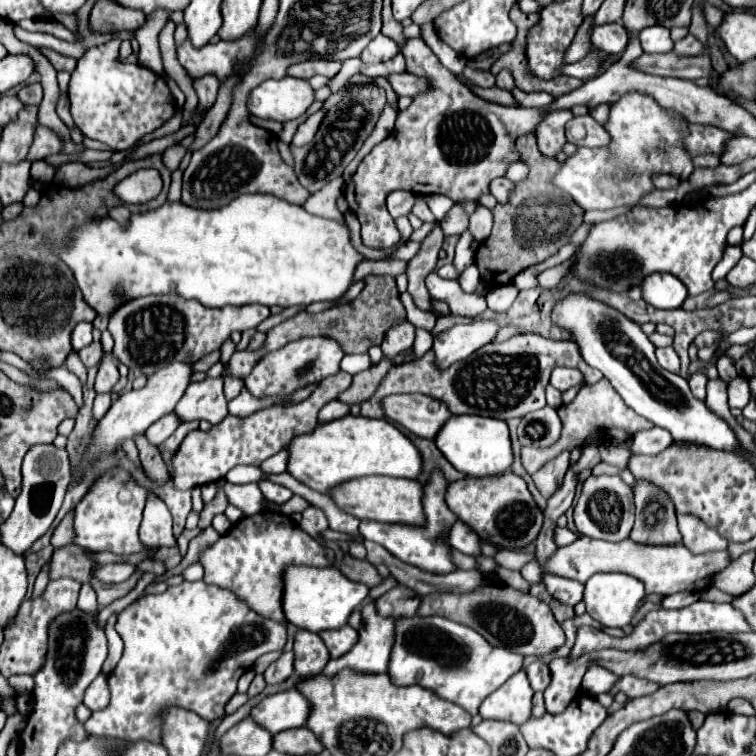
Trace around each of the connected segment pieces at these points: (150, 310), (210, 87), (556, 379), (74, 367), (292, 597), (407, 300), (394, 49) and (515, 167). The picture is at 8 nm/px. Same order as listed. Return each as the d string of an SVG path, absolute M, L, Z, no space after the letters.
M176 293L148 295L132 299L110 315L108 331L114 337L114 355L128 369L140 369L146 377L166 367L172 361L196 363L204 355L218 351L232 331L246 331L258 327L270 309L264 305L242 305L242 307L220 307L208 309L198 301L186 301Z
M212 73L200 77L194 81L194 89L196 89L196 95L200 99L200 107L212 107L212 103L216 101L216 93L218 93L218 87L220 87L220 79Z
M556 367L550 377L550 385L556 387L558 391L566 391L566 389L578 385L580 381L582 381L582 373L578 369L570 369L570 367Z
M72 351L72 353L68 355L68 359L66 359L66 367L68 367L72 373L76 373L76 377L80 379L82 385L86 383L86 367L84 367L82 361L78 359L78 353L76 353L76 351Z
M288 567L284 573L284 615L298 629L308 629L314 633L340 629L348 625L348 617L362 605L368 591L370 589L364 583L346 579L336 567Z
M407 291L400 294L400 300L404 309L406 309L406 319L414 325L414 327L426 327L428 331L434 329L436 325L436 315L430 313L430 311L422 311L420 307L416 307L412 295Z
M378 35L376 39L372 39L372 43L362 51L362 61L366 65L372 65L372 63L382 63L382 61L388 61L392 59L396 53L400 51L398 43L386 35Z
M516 161L516 163L510 163L508 165L508 171L506 171L506 179L510 179L510 181L522 181L524 177L526 177L526 173L528 173L528 167L524 165L524 163L520 163L520 161Z

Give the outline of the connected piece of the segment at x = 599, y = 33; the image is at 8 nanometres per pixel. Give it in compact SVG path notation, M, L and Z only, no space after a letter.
M606 23L592 31L592 43L608 55L616 55L628 45L628 31L620 23Z

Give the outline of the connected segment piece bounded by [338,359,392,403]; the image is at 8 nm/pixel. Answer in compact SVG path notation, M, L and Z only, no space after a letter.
M386 359L386 361L380 361L378 365L370 367L368 371L360 373L354 377L352 385L348 391L344 391L338 399L344 401L344 403L362 403L362 399L366 399L368 395L372 395L380 383L380 379L384 377L384 373L392 367L392 363Z

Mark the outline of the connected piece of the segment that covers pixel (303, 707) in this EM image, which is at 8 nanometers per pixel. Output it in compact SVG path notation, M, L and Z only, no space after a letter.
M288 689L266 697L258 707L252 709L252 717L256 723L276 735L286 729L304 727L310 711L312 703L308 697L304 697L298 689Z

